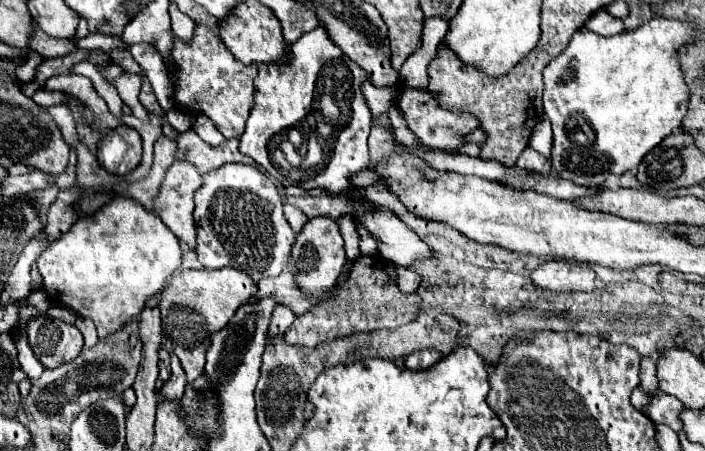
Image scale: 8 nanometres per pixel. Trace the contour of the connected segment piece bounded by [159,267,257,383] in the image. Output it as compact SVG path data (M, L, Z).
M231 267L217 271L179 271L171 277L171 283L161 291L161 327L165 339L171 343L171 351L179 357L189 383L203 373L205 353L213 333L221 331L235 315L235 311L251 297L255 297L255 293L257 285L253 279Z

